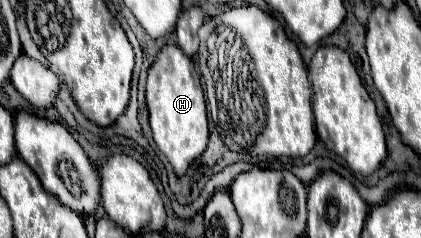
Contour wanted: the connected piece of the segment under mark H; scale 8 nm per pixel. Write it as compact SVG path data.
M175 44L163 46L157 60L149 68L147 76L147 108L149 108L149 128L157 148L167 156L173 172L183 176L191 162L199 158L207 148L209 122L205 110L205 96L201 88L199 74L189 56L181 52Z

